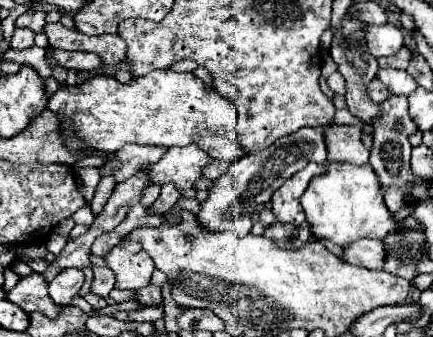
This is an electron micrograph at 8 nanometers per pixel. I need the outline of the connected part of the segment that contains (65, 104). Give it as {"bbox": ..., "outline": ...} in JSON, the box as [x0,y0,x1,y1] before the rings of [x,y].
{"bbox":[47,69,243,161],"outline":[[[157,69],[145,77],[131,79],[131,83],[121,83],[107,75],[91,75],[81,85],[53,93],[47,109],[71,119],[71,133],[87,147],[103,153],[115,153],[129,143],[163,147],[195,143],[213,159],[235,161],[243,155],[235,137],[237,107],[217,91],[209,91],[193,73]]]}

